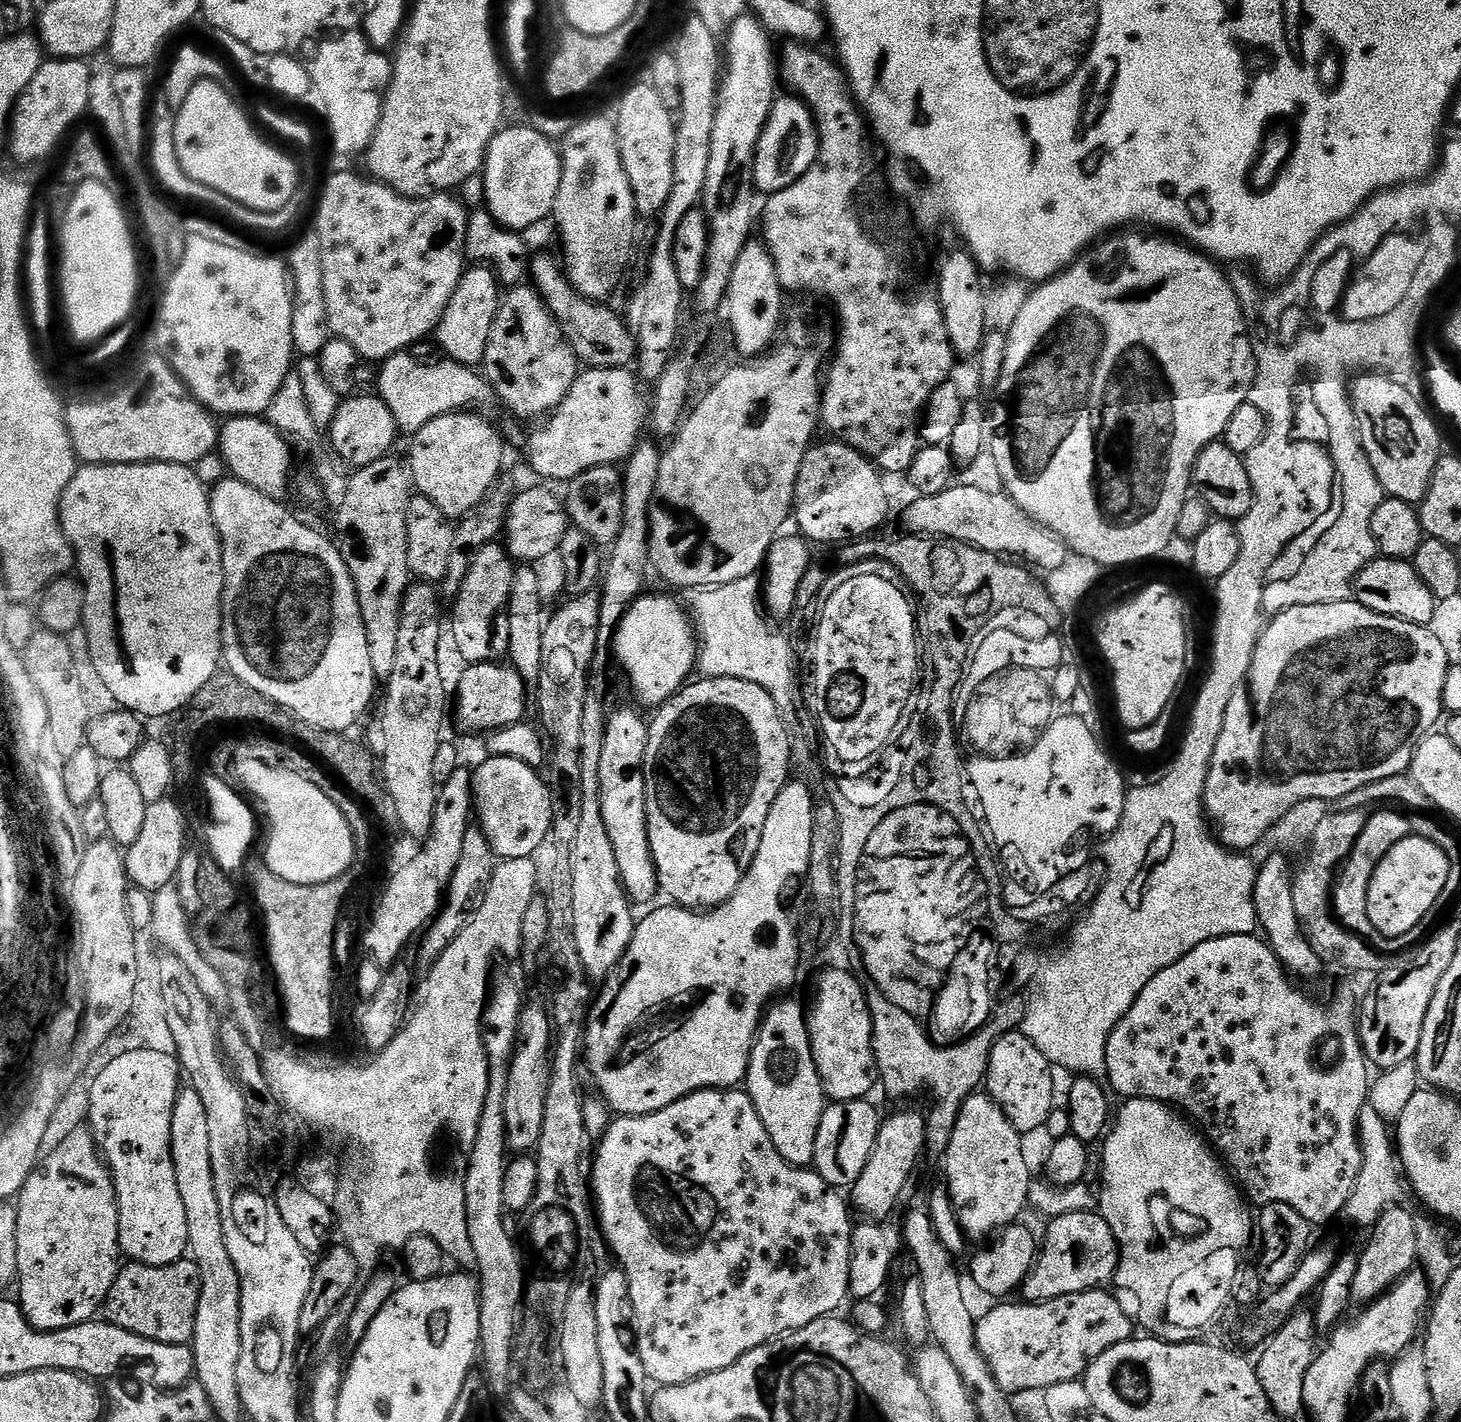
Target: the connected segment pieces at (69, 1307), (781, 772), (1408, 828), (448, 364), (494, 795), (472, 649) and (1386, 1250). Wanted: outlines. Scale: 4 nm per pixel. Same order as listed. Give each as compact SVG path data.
M87 1130L74 1132L70 1138L62 1142L62 1146L58 1146L49 1156L43 1157L42 1163L24 1183L24 1189L19 1194L15 1209L18 1218L18 1270L16 1271L18 1289L20 1288L18 1303L20 1309L24 1311L25 1318L31 1322L33 1328L37 1328L40 1332L66 1330L70 1326L78 1326L82 1322L93 1319L103 1309L104 1301L108 1299L110 1294L110 1286L114 1286L116 1274L122 1267L122 1253L120 1239L118 1238L118 1202L116 1201L114 1182L108 1172L108 1165L105 1164L104 1157L100 1155L100 1149L97 1148L91 1132Z
M714 677L712 679L700 678L697 684L689 682L659 708L655 709L648 726L648 745L644 755L644 781L646 782L646 822L648 823L648 837L650 850L656 867L656 877L660 883L659 891L669 896L673 905L693 910L711 910L720 904L725 904L738 890L744 874L756 857L756 851L762 838L762 830L766 826L766 818L774 806L774 800L787 786L793 775L792 766L792 738L789 736L787 726L780 716L779 708L774 698L762 687L754 682L740 681L738 678Z
M1376 810L1368 816L1366 826L1358 836L1358 842L1354 842L1354 850L1348 856L1348 861L1342 865L1336 878L1336 886L1332 890L1332 910L1340 925L1356 936L1361 936L1377 952L1390 957L1405 951L1405 937L1386 938L1378 934L1378 930L1374 930L1374 922L1370 922L1370 910L1366 910L1366 898L1370 894L1370 878L1374 878L1378 862L1382 862L1382 858L1386 858L1386 854L1390 854L1390 850L1394 850L1398 842L1413 835L1414 828L1403 815L1407 816L1400 810Z
M411 351L399 352L379 365L380 389L378 389L378 395L386 402L386 406L390 406L390 414L394 414L394 422L401 433L414 434L418 430L422 430L422 426L434 422L434 418L450 416L461 410L480 410L483 409L483 404L493 403L492 385L477 369L463 368L458 362L447 358L440 358L437 364L427 364L426 361L419 360L418 357L412 355L416 354Z
M488 756L480 765L475 765L472 773L474 816L500 860L535 857L548 843L548 831L552 829L554 796L551 791L548 793L540 775L537 769L530 767L526 762L509 756Z
M503 543L482 546L472 557L466 582L462 582L452 608L452 640L465 665L495 664L507 657L510 650L508 603L513 571L514 561Z
M1397 1206L1386 1210L1382 1218L1372 1225L1367 1233L1368 1245L1364 1253L1359 1253L1352 1287L1352 1299L1360 1306L1368 1306L1380 1299L1395 1285L1401 1276L1407 1276L1417 1267L1418 1254L1418 1220L1405 1211L1406 1208Z

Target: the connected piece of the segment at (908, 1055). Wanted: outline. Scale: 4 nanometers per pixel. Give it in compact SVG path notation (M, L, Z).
M867 994L867 997L872 1011L873 1044L882 1048L882 1088L884 1084L885 1090L896 1100L903 1096L916 1096L919 1092L932 1092L932 1109L926 1112L924 1142L929 1153L933 1152L937 1158L943 1157L950 1146L962 1106L979 1089L976 1087L980 1083L981 1087L988 1079L990 1054L998 1038L1021 1027L1025 1005L1009 1002L1009 1008L998 1011L992 1024L982 1025L972 1036L951 1046L941 1046L930 1035L928 1028L914 1025L912 1019L899 1009L892 1008L882 996Z

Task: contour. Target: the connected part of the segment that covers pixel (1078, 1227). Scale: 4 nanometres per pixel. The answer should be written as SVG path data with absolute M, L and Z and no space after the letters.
M1095 1211L1070 1213L1053 1219L1048 1225L1044 1240L1042 1236L1036 1266L1022 1285L1025 1301L1042 1304L1066 1294L1090 1292L1107 1285L1104 1283L1115 1277L1116 1267L1120 1265L1120 1248L1103 1216Z

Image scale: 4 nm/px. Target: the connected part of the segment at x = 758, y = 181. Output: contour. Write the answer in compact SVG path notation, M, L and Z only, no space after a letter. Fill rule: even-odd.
M791 94L781 95L770 110L762 138L756 147L756 165L752 179L757 193L771 194L794 186L816 161L820 152L820 135L816 133L816 119L800 100Z

